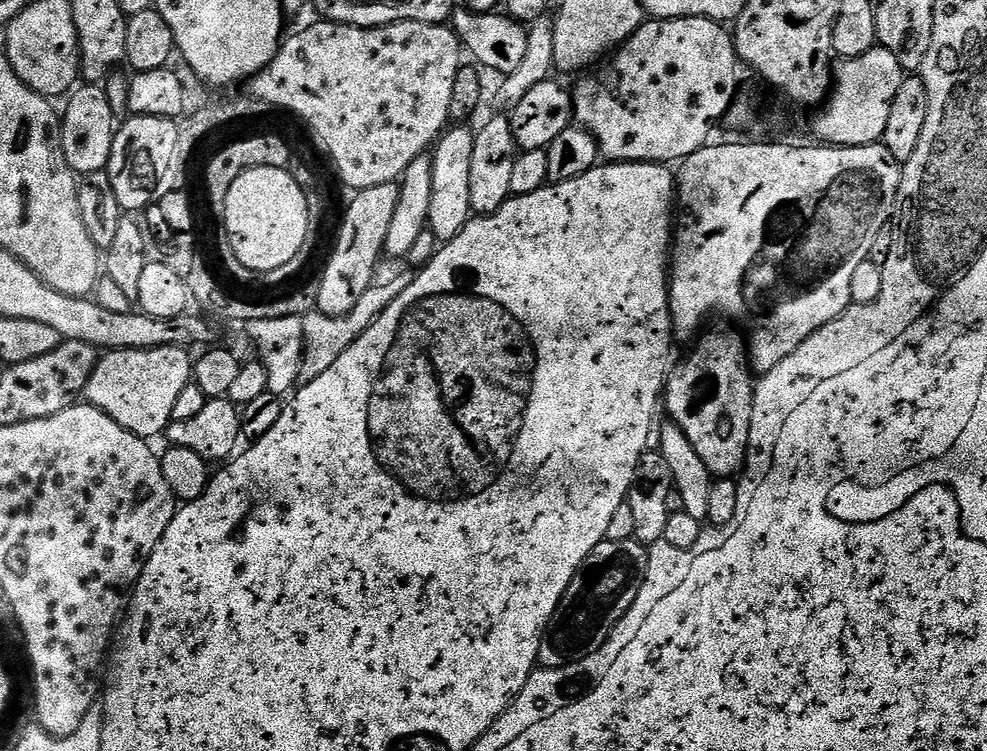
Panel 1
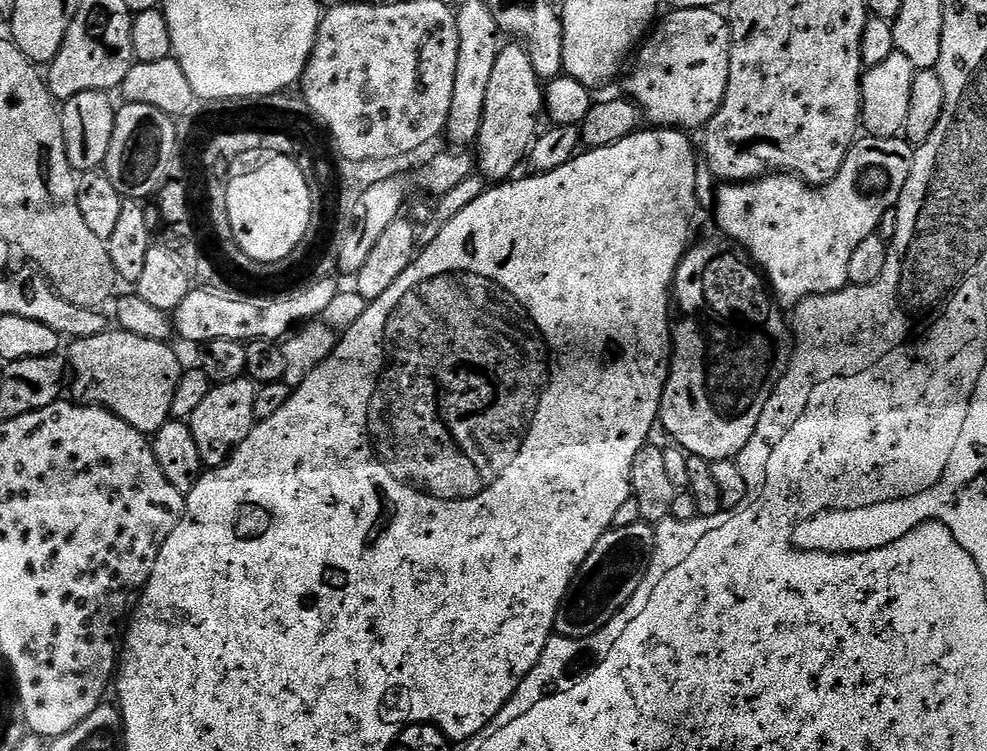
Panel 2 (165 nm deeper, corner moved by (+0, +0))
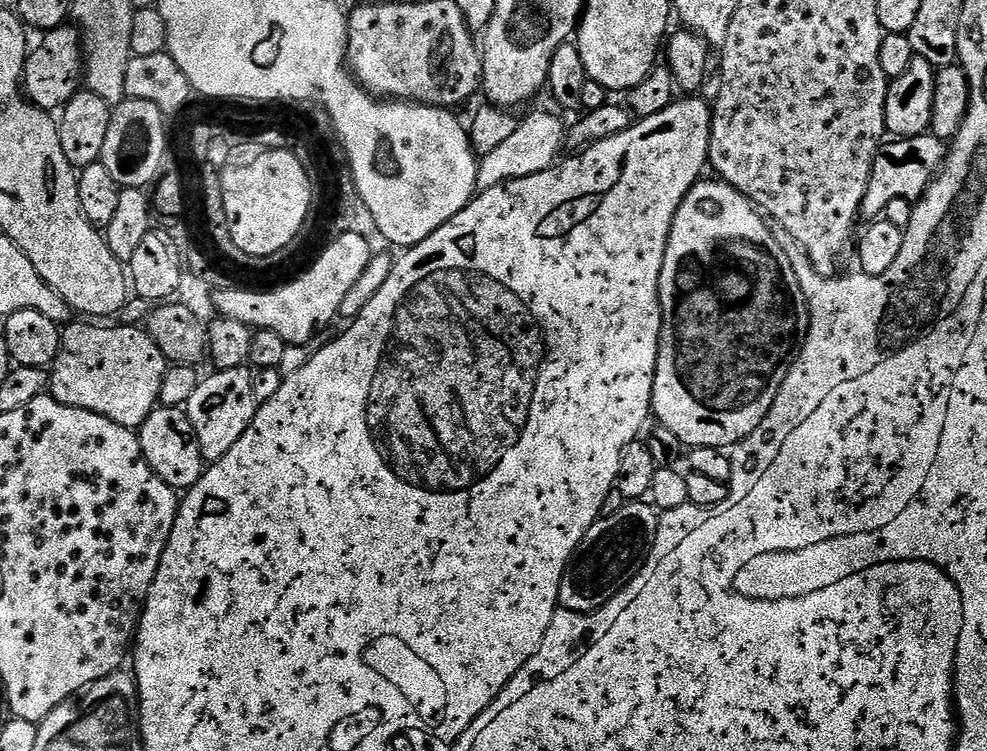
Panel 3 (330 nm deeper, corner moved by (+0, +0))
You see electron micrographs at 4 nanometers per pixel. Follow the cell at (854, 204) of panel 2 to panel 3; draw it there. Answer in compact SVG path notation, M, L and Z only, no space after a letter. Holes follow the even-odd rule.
M905 136L892 138L881 147L872 163L872 177L864 194L860 215L865 221L875 221L894 198L915 202L923 195L946 155L945 145L936 136Z

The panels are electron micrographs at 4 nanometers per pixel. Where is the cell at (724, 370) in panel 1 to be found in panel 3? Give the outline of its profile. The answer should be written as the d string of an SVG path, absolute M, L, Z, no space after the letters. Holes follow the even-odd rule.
M704 178L693 184L686 196L682 198L670 226L666 250L662 258L662 270L658 278L662 330L660 331L658 366L654 374L652 411L655 419L660 419L661 426L670 435L677 436L682 443L688 444L689 449L728 450L740 444L750 434L754 434L754 430L758 430L758 426L766 418L770 406L774 406L774 398L778 398L778 390L782 390L782 382L786 382L788 372L792 369L796 357L800 355L800 347L804 345L804 339L808 333L808 303L800 292L798 278L792 269L793 257L790 258L784 253L783 246L776 241L777 233L770 227L769 221L761 215L752 201L738 190L734 190L734 186L724 183L719 178L711 179Z

